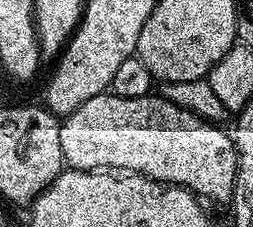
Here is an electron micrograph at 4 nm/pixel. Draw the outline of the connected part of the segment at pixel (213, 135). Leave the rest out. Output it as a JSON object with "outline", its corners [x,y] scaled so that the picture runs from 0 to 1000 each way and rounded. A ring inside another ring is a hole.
{"outline":[[[439,414],[375,423],[308,485],[249,515],[237,555],[245,678],[273,744],[320,758],[368,749],[486,749],[632,793],[644,811],[696,811],[743,828],[794,885],[842,881],[897,903],[933,815],[933,643],[913,595],[877,581],[850,542],[810,537],[652,441],[644,419],[589,414],[561,432],[466,432]]]}

